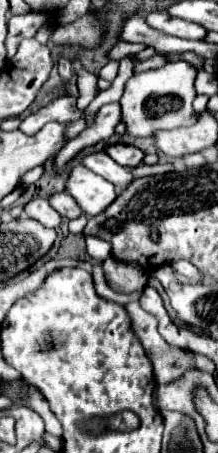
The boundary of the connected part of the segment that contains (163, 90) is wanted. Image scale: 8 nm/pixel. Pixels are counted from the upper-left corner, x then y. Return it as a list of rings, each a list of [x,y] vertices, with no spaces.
[[[185,61],[167,63],[161,69],[133,75],[127,81],[125,93],[119,101],[121,103],[121,121],[127,127],[125,133],[131,137],[153,137],[157,131],[195,123],[197,113],[191,105],[195,99],[195,87],[193,87],[195,75],[197,75],[197,71]]]

